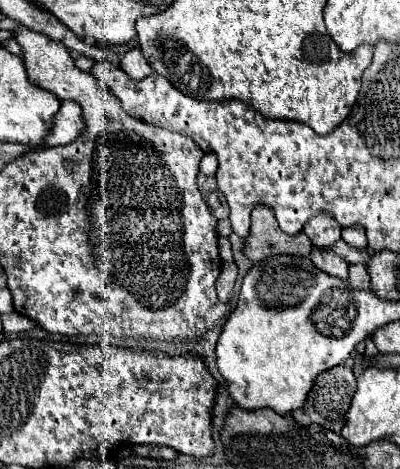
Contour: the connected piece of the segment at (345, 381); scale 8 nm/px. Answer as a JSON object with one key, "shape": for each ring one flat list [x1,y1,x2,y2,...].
{"shape":[[338,365,338,367,332,367,324,373,320,373,314,381,314,387,312,391,308,393,308,399,304,403,304,407,300,411,294,411,292,417,302,423,302,427,310,427,310,425,320,425,320,427,326,427,330,431,342,431,344,423,346,423,346,413,350,409,350,403,352,403,352,395,356,391,356,377,354,377,354,371,350,365]]}

